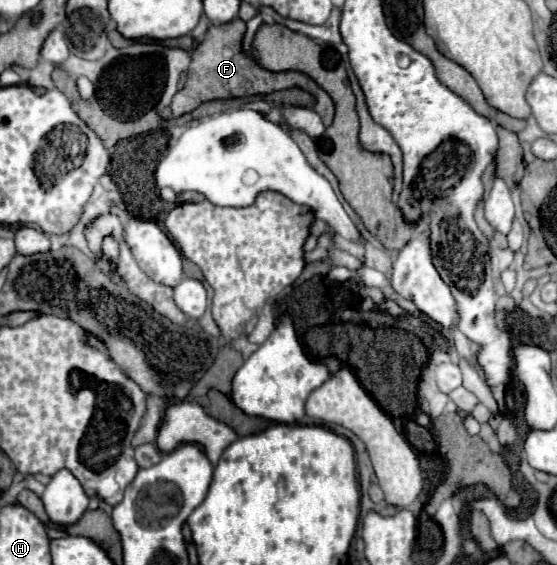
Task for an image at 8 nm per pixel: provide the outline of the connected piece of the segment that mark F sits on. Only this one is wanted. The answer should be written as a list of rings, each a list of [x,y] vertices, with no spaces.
[[[234,19],[224,25],[212,25],[206,33],[204,43],[192,53],[192,65],[188,73],[188,81],[182,91],[178,91],[172,99],[172,113],[180,117],[184,113],[194,111],[200,103],[214,99],[232,99],[232,97],[250,97],[250,95],[266,95],[272,91],[282,91],[290,87],[300,87],[316,97],[316,113],[322,117],[322,123],[328,127],[334,117],[334,103],[326,91],[322,91],[310,77],[296,71],[272,73],[262,69],[242,51],[242,35],[246,31],[246,23],[242,19]]]

